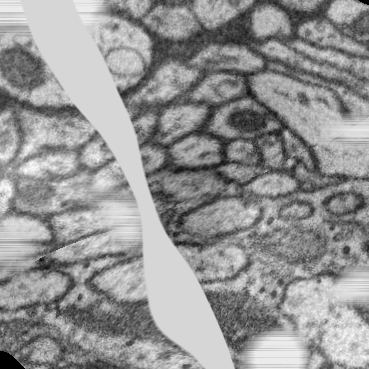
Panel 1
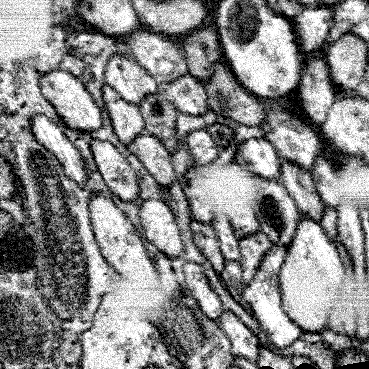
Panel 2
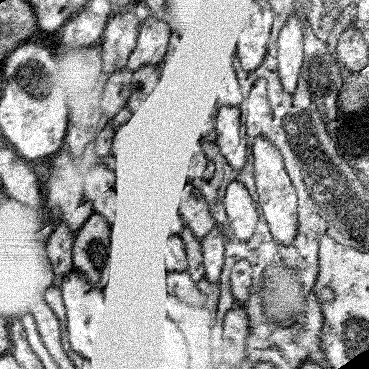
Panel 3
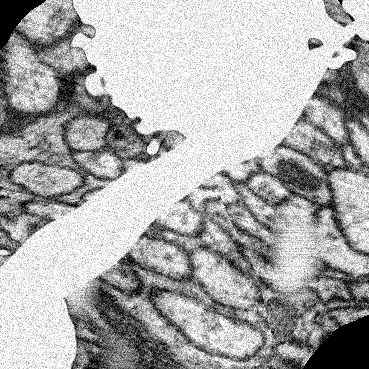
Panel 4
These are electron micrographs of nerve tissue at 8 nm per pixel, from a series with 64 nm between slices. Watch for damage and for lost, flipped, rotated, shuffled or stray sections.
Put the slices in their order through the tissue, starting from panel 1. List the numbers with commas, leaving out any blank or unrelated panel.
1, 3, 2, 4

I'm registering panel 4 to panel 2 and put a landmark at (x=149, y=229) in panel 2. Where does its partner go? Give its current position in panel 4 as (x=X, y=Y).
(x=209, y=290)

